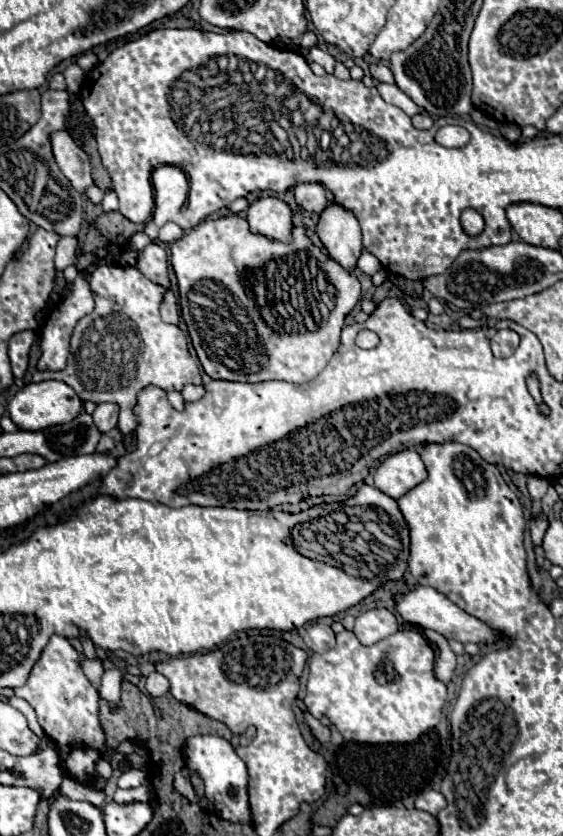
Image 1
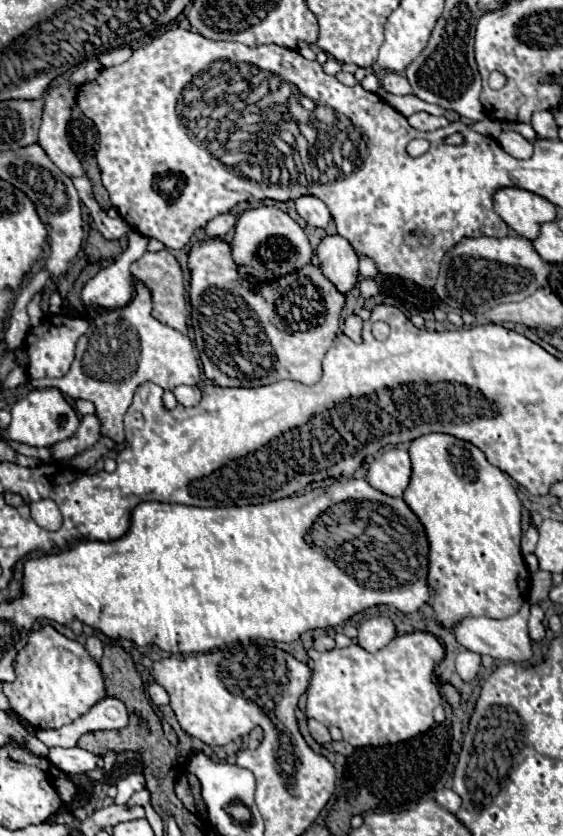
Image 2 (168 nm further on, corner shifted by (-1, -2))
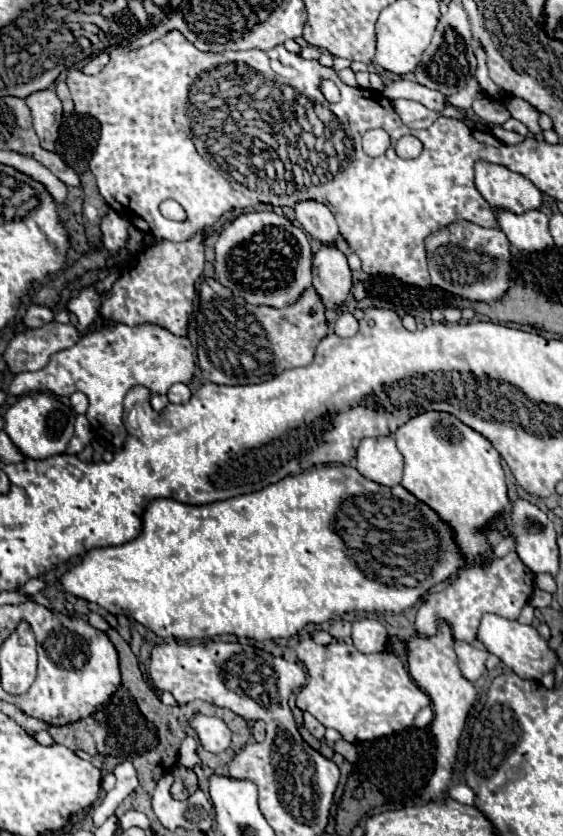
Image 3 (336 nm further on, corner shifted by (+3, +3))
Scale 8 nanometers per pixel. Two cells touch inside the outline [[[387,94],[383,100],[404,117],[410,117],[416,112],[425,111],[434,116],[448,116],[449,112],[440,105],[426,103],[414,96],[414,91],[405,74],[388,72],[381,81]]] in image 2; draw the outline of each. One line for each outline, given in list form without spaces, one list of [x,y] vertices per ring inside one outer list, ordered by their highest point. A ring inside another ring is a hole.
[[[388,72],[381,81],[381,85],[384,86],[387,93],[392,93],[392,95],[414,95],[405,74]]]
[[[387,93],[384,98],[384,101],[388,103],[391,107],[394,107],[396,111],[399,111],[401,115],[404,117],[410,117],[416,112],[425,111],[425,113],[431,113],[434,116],[448,116],[449,112],[444,107],[440,107],[440,105],[435,105],[431,103],[426,103],[426,101],[422,101],[419,97],[415,97],[414,95],[405,95],[398,96],[392,95],[392,93]]]

